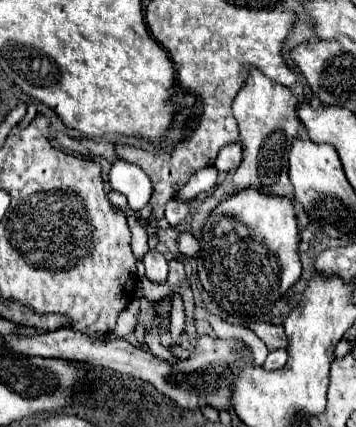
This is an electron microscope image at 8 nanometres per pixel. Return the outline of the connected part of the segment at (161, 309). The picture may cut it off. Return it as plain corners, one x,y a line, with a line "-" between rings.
170,292
168,296
164,296
162,300
154,302
154,310
156,310
156,318
158,320
168,320
170,318
170,310
172,310
172,298
178,292

